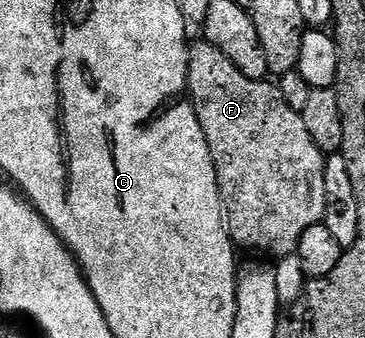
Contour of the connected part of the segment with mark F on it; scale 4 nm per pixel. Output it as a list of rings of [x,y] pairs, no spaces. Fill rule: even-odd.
[[[204,40],[194,41],[189,51],[188,97],[191,99],[195,112],[199,116],[199,124],[203,128],[203,136],[207,136],[207,144],[211,148],[211,160],[215,160],[215,172],[219,180],[221,205],[225,207],[225,221],[229,228],[230,238],[242,251],[244,251],[243,249],[258,250],[261,254],[274,254],[274,259],[277,260],[286,258],[289,254],[296,254],[297,245],[303,236],[303,232],[307,232],[307,228],[312,226],[322,225],[325,221],[325,209],[327,208],[327,191],[324,183],[325,176],[323,176],[327,155],[319,148],[319,144],[315,144],[315,140],[311,140],[311,135],[307,132],[307,124],[303,124],[301,119],[301,112],[294,110],[287,104],[283,98],[283,92],[280,91],[277,84],[269,80],[260,82],[243,76],[243,72],[239,72],[239,68],[235,68],[235,64],[231,64],[231,60],[227,60],[227,56],[223,56],[223,52],[219,52],[219,48],[215,48]]]

